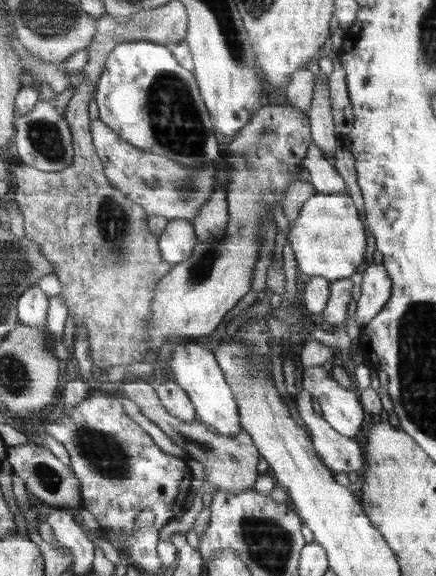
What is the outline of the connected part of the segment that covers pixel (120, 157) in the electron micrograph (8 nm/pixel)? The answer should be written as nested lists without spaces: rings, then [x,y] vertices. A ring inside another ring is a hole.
[[[100,118],[92,121],[90,128],[96,152],[103,162],[104,174],[107,174],[108,180],[128,195],[128,198],[141,204],[149,215],[163,216],[170,221],[184,219],[192,223],[202,206],[208,202],[208,198],[218,190],[211,187],[211,183],[216,181],[216,175],[220,178],[220,170],[213,164],[194,170],[159,154],[144,152],[120,137]]]

